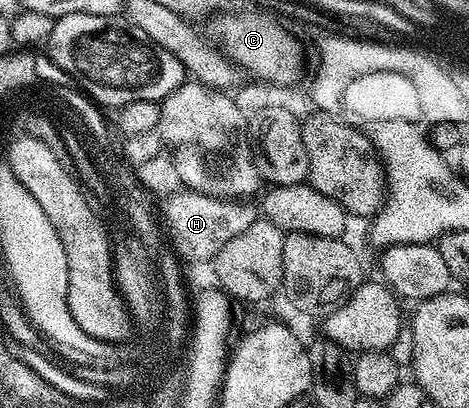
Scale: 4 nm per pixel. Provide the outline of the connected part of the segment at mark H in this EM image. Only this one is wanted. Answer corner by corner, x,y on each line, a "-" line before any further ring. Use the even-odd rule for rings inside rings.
184,188
178,194
172,194
169,198
164,199
163,206
165,206
165,222
163,218
163,226
166,231
169,229
169,238
173,241
174,246
172,246
172,249
186,263
188,263
187,261
212,263
213,257
221,251
223,244
227,244
230,240
235,240
235,236
239,236
239,232
251,228
251,224
258,221
259,218
258,211
254,207
253,211
249,204
240,204
235,200
211,198
206,194
200,194
194,190

